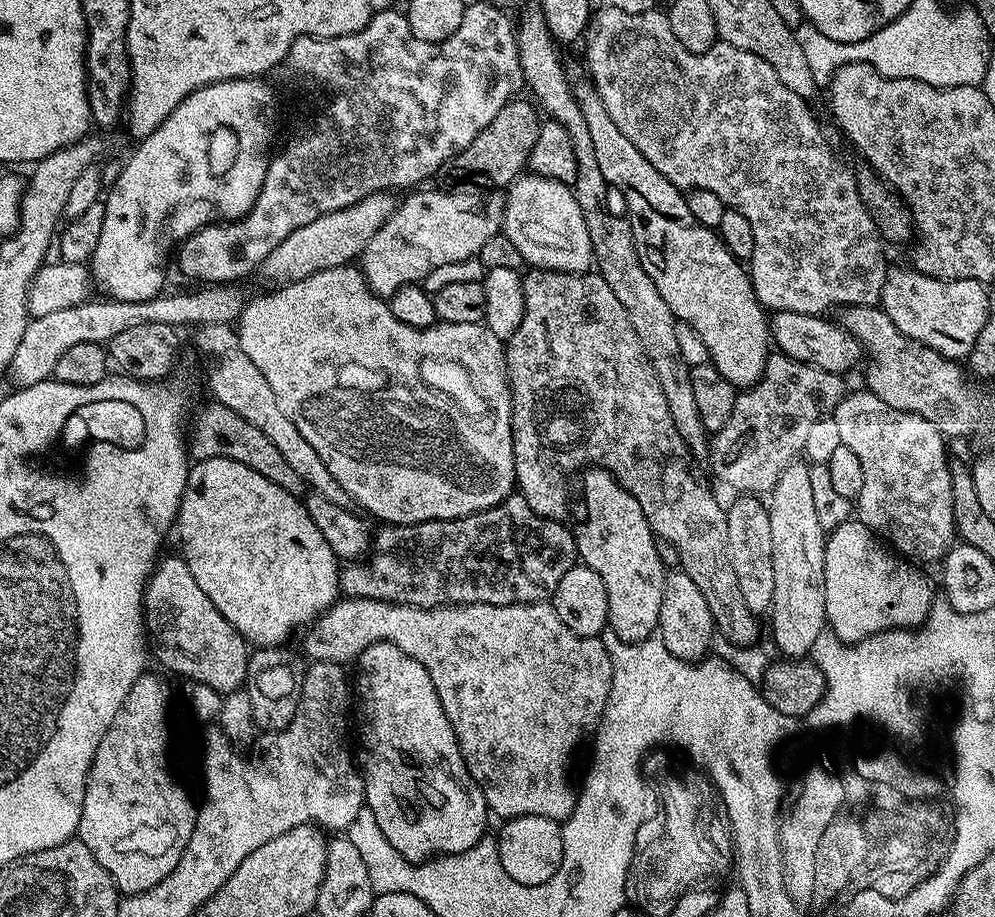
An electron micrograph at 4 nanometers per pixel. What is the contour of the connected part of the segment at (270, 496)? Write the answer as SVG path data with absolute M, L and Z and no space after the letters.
M223 456L222 458L210 458L193 463L188 469L188 481L180 499L180 510L176 514L175 527L178 532L180 528L180 540L184 543L182 558L190 566L190 574L194 574L198 586L202 586L206 598L210 598L210 602L214 602L214 606L218 606L221 614L244 635L249 645L283 645L287 641L284 639L295 628L301 627L300 629L303 629L305 626L311 625L321 614L328 611L338 599L341 565L337 561L334 550L330 550L326 538L322 538L318 526L314 526L307 507L297 497L290 495L286 490L282 490L282 486L274 486L274 482L262 478L262 474L250 470L250 466L242 466L242 462L234 462Z

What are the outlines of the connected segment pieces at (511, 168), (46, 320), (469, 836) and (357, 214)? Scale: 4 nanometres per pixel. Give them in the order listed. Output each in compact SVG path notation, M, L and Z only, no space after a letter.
M513 98L502 106L502 110L498 110L494 122L490 122L490 126L481 130L478 138L474 138L466 150L452 159L451 167L456 167L460 172L469 172L472 176L481 176L489 180L492 186L511 185L525 171L530 150L534 150L534 142L538 142L541 123L542 116L535 103L527 104L524 100Z
M99 298L91 302L75 304L66 310L54 310L54 314L46 314L29 319L26 326L26 334L22 334L22 342L18 342L18 350L14 353L12 365L7 370L7 375L12 376L13 385L16 388L29 388L35 384L43 385L44 381L52 376L54 365L70 346L75 346L77 342L98 342L104 344L114 338L114 334L120 334L122 330L137 324L140 321L148 321L146 312L146 300L138 302L126 302L125 300L113 300L111 298Z
M379 640L377 644L370 644L360 651L360 655L354 661L356 668L356 680L354 676L354 688L360 691L360 700L364 703L364 749L358 752L358 756L364 759L362 764L362 779L364 781L364 803L374 814L378 822L378 830L386 834L386 842L394 846L396 850L413 862L421 861L423 858L433 857L435 854L451 854L453 852L464 852L470 846L477 844L479 840L485 839L484 819L489 819L490 809L482 790L472 781L472 775L464 764L460 753L460 747L456 741L454 730L442 710L442 702L434 690L434 682L430 682L430 674L410 654L406 654L398 646L394 646L388 640Z
M391 191L375 192L342 210L334 210L330 214L322 214L322 218L314 218L302 230L294 230L264 260L262 272L276 282L291 282L312 276L327 268L343 268L351 265L352 260L363 253L364 247L378 234L378 230L396 211L397 201L392 200Z

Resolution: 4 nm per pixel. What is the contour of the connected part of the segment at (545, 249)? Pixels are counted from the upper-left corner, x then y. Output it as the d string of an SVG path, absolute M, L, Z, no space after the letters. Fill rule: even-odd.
M521 175L507 189L502 232L518 246L518 254L529 265L555 272L587 272L593 267L590 230L586 230L586 218L578 206L576 193L557 180Z

